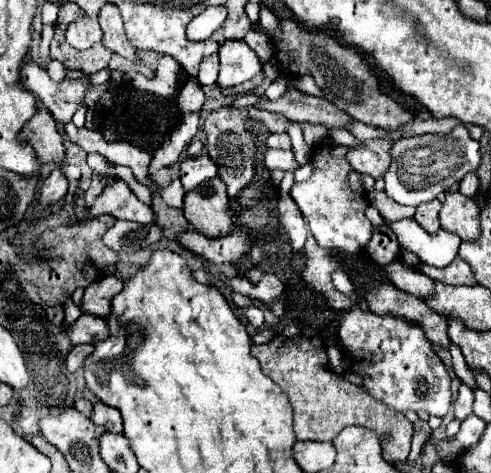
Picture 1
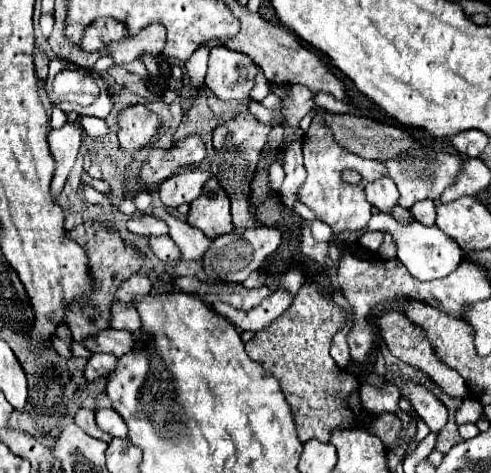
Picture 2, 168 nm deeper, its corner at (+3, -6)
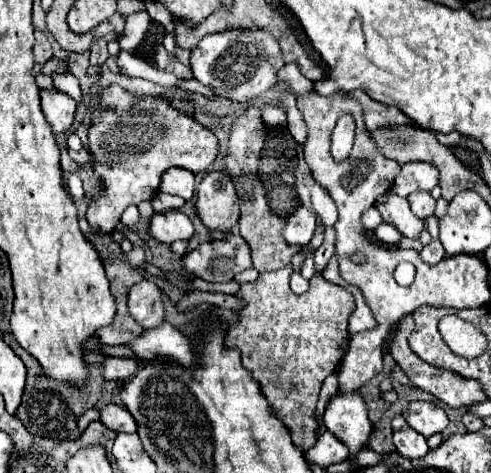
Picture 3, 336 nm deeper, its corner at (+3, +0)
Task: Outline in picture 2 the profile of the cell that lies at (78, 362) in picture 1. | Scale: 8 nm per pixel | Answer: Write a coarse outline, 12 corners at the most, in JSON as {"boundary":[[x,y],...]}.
{"boundary":[[94,354],[86,362],[86,380],[102,378],[114,366],[114,354]]}

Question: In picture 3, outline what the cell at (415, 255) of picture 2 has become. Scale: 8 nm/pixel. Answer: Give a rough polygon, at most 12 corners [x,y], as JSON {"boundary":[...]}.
{"boundary":[[432,240],[420,256],[428,264],[444,258],[440,240]]}

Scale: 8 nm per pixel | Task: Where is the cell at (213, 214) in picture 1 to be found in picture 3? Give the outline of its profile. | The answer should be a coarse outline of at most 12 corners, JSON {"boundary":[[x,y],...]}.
{"boundary":[[208,172],[196,212],[208,230],[230,232],[238,194],[228,172]]}

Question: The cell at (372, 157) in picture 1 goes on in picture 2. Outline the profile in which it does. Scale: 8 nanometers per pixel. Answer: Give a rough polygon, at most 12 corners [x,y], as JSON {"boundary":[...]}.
{"boundary":[[392,178],[366,182],[366,198],[380,212],[396,206],[398,190]]}

